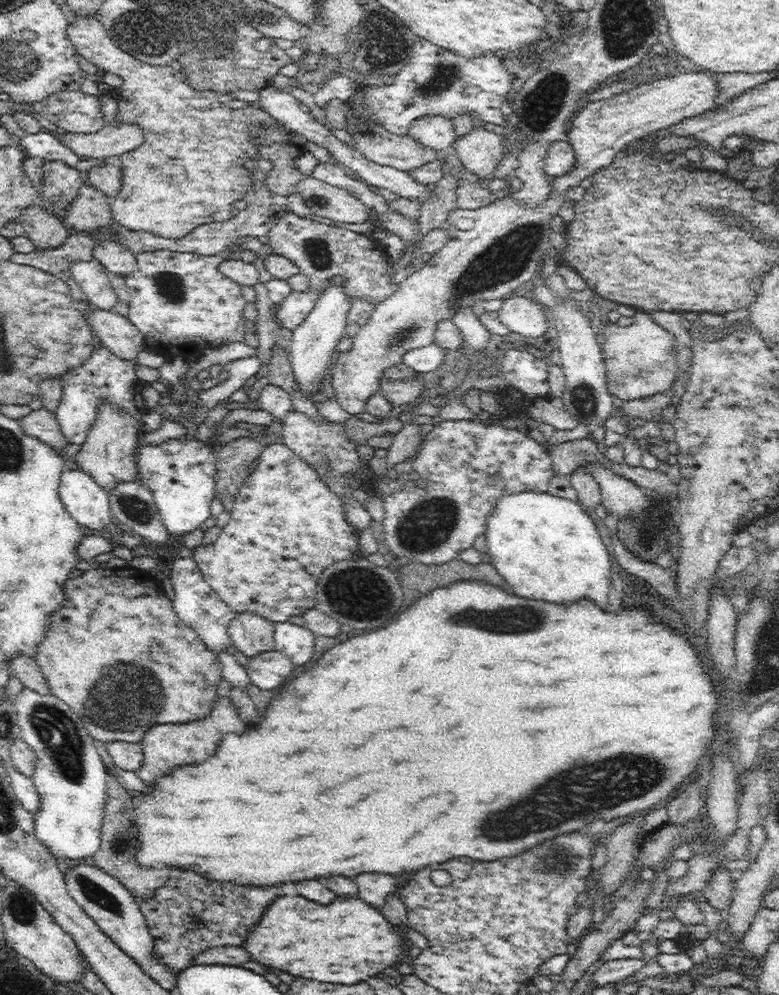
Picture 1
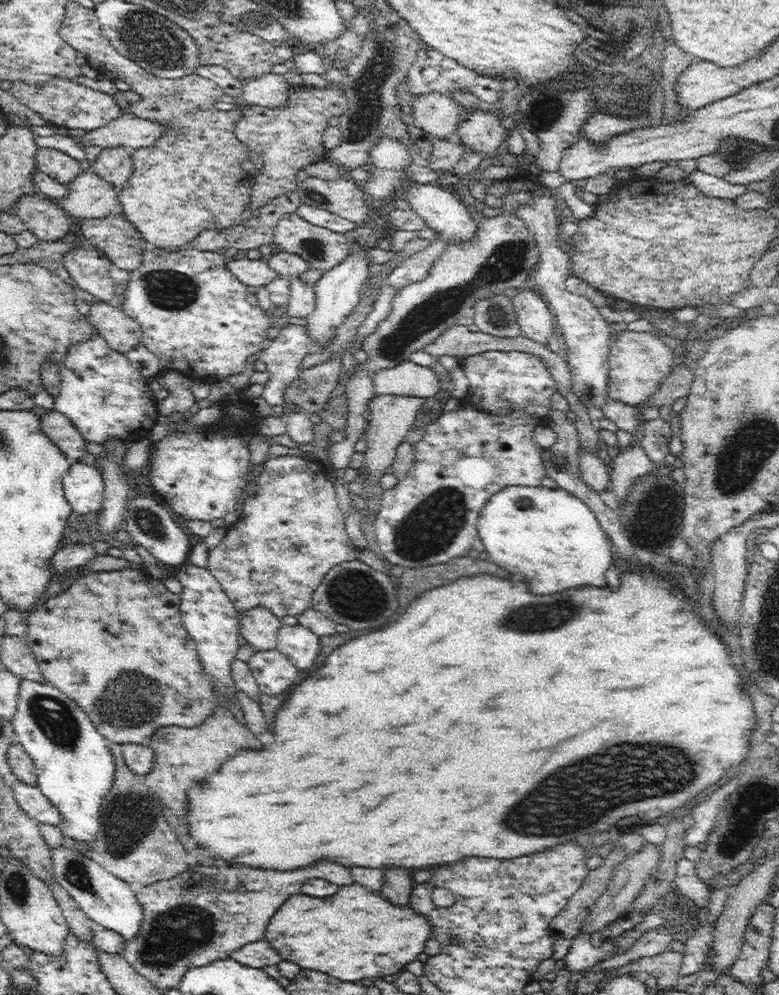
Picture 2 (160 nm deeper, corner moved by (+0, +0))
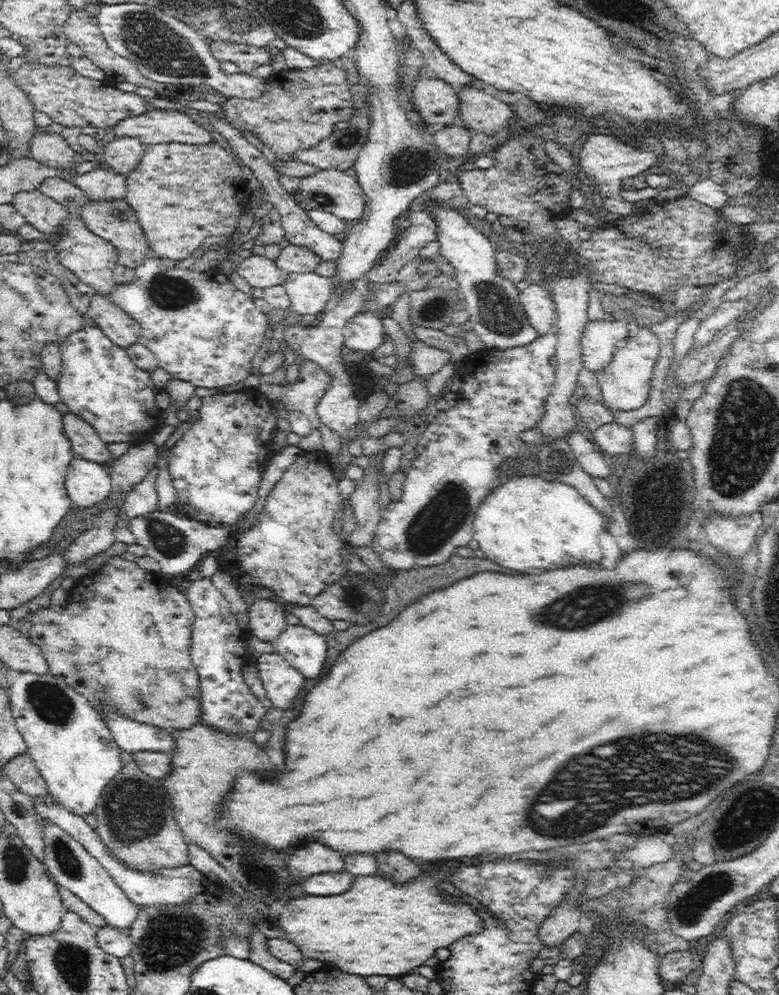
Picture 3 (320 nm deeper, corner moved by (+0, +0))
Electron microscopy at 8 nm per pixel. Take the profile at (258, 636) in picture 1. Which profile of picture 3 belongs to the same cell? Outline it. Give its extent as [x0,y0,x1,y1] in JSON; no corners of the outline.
[248,599,287,642]

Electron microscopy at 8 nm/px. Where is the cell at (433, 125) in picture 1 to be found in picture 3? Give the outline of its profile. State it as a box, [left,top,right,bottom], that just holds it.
[414,72,459,125]

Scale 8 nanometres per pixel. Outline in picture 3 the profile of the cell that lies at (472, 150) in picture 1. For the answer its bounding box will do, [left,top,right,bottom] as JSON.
[459,83,515,135]

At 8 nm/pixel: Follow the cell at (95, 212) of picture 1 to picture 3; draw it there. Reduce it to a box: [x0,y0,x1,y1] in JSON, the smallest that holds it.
[71,165,127,202]

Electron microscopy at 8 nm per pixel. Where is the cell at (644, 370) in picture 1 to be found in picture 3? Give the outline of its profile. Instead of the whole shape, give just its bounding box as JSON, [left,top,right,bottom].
[598,327,660,410]

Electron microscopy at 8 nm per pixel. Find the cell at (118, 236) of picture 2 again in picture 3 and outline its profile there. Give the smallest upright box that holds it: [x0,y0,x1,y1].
[79,198,149,268]

